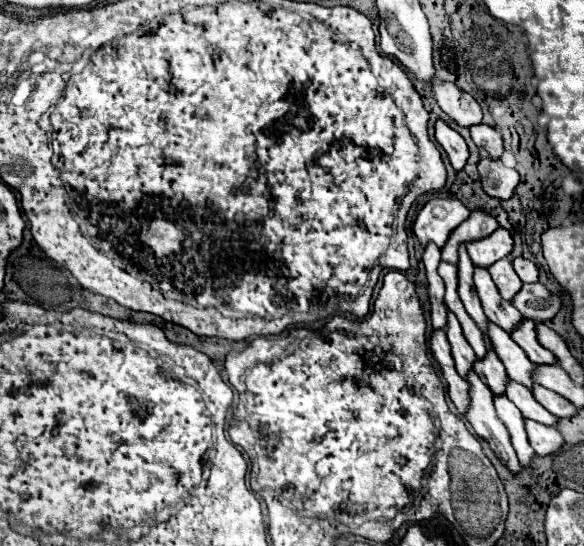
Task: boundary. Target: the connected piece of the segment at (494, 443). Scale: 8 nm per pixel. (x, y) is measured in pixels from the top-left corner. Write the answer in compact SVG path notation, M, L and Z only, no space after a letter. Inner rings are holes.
M469 372L467 376L469 382L469 398L471 398L471 408L465 414L465 418L471 422L475 434L489 442L489 448L495 452L495 456L501 460L501 464L511 470L511 474L521 474L521 464L515 456L515 450L509 440L509 432L505 424L499 420L495 406L491 404L491 390L485 386L475 372Z

